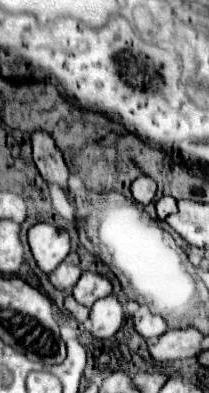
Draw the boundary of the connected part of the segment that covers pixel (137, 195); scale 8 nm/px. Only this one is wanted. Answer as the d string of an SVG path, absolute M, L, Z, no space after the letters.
M140 176L140 178L136 178L132 182L132 188L130 190L132 190L132 198L136 202L140 202L142 206L146 206L156 196L156 182L152 178L148 178L148 176Z

